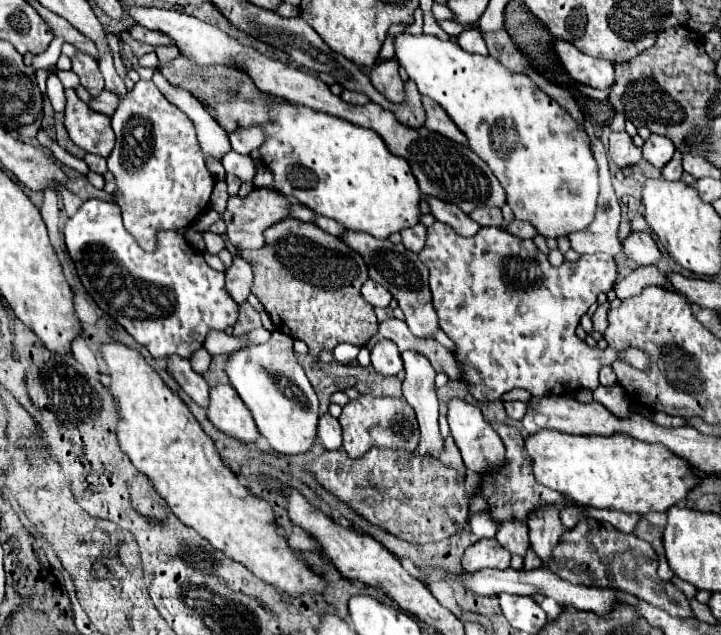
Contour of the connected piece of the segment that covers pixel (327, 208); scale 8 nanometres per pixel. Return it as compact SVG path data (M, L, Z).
M267 101L267 109L269 121L259 123L265 135L259 153L263 165L273 173L273 189L283 195L295 197L315 213L335 219L351 231L363 231L377 239L387 239L391 233L419 223L421 191L411 173L411 167L405 159L389 153L389 149L373 129L357 127L345 119L289 101Z

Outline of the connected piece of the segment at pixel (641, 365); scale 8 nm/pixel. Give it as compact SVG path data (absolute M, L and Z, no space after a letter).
M629 349L625 355L627 355L625 359L633 363L633 367L637 367L637 369L647 369L649 359L645 359L645 355L643 355L641 351L637 351L637 349Z

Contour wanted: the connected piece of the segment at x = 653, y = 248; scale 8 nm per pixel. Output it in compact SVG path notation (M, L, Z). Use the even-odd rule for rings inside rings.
M645 231L631 233L623 241L623 249L625 249L625 255L639 265L657 265L661 261L661 251L657 249L657 243Z

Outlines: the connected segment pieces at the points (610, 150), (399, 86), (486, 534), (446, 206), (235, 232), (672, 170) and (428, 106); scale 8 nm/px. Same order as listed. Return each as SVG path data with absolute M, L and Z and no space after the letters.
M625 131L611 133L609 147L607 147L607 155L621 169L631 167L631 165L635 165L635 163L641 161L641 149L633 145L631 137Z
M395 59L383 61L383 63L375 65L375 67L371 67L369 79L371 79L373 87L379 93L383 93L389 101L393 101L393 103L403 101L405 91L403 91L403 81L399 77L399 63Z
M483 511L483 513L477 513L471 517L469 527L471 527L471 533L475 535L475 539L493 539L499 525L495 521L489 521L489 517L485 517L485 511Z
M425 195L425 199L427 199L427 203L429 203L429 207L431 207L431 215L437 219L437 221L441 221L441 223L447 223L447 225L451 225L457 233L461 233L463 237L471 237L471 235L475 235L481 227L475 221L471 221L457 205L453 205L453 203L447 203L447 201L441 201L441 199L437 199L437 197L427 197Z
M255 187L245 197L241 197L241 195L229 197L223 221L227 223L227 235L229 235L231 245L237 249L259 249L259 247L263 247L263 231L269 229L271 225L287 219L289 211L291 211L291 201L283 195L279 195L277 191L265 189L265 187Z
M675 151L673 159L663 167L663 177L665 177L665 179L679 179L679 177L681 177L681 173L683 173L681 157L683 157L683 155L681 155L679 151Z
M423 97L423 107L425 107L425 113L427 113L425 127L445 135L447 139L451 139L451 141L455 141L459 145L469 147L469 141L467 141L465 133L451 121L451 117L435 101L429 101L429 97Z

